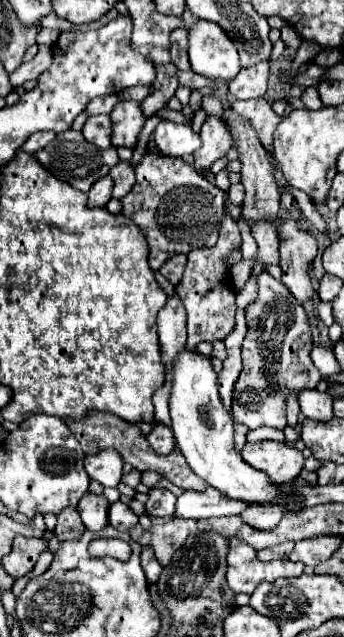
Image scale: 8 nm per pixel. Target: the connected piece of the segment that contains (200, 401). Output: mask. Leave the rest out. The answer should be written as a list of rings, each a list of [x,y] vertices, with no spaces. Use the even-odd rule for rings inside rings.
[[[186,349],[180,353],[180,359],[176,359],[170,415],[172,415],[172,431],[180,453],[186,457],[190,469],[208,485],[216,487],[230,499],[240,499],[250,505],[284,505],[286,513],[302,511],[300,497],[292,497],[280,491],[280,485],[272,483],[272,479],[264,471],[258,471],[248,463],[244,463],[240,453],[234,449],[232,439],[234,421],[230,413],[222,407],[216,387],[216,373],[208,357],[200,353],[190,353]]]

